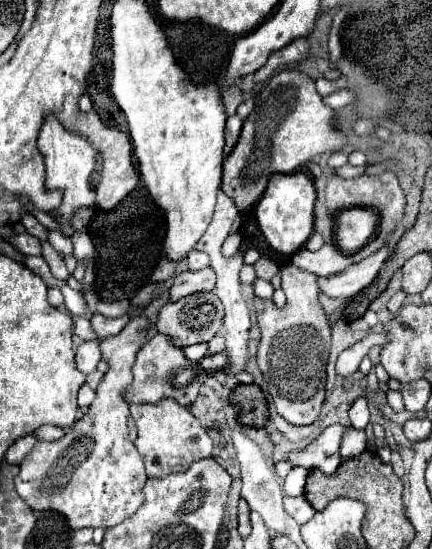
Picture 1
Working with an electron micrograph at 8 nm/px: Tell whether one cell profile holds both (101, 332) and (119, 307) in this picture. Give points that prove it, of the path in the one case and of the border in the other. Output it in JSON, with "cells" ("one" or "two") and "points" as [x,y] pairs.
{"cells":"two","points":[[97,314],[102,314],[111,318],[118,318],[122,315],[128,315]]}

